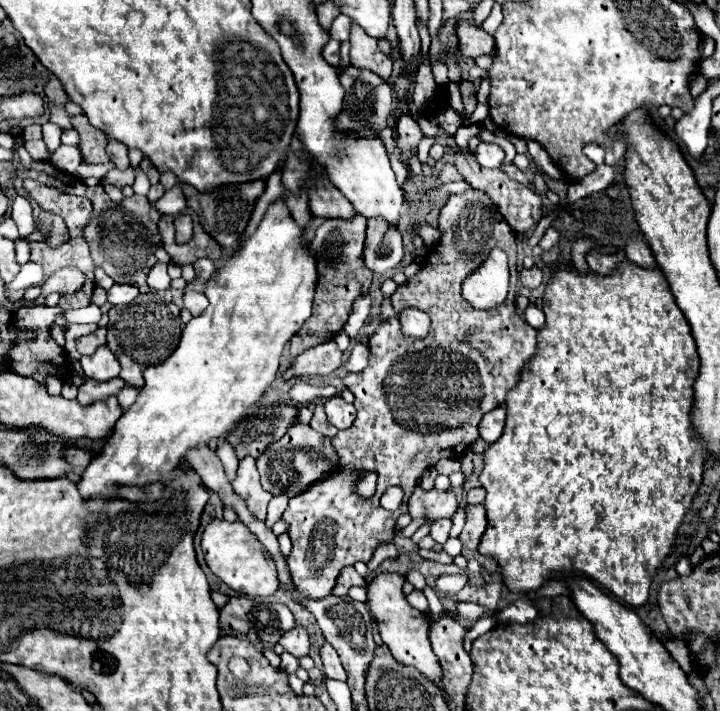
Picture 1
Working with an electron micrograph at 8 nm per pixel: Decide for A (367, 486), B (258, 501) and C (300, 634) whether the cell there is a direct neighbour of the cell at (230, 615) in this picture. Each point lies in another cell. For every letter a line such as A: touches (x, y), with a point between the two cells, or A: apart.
A: apart
B: apart
C: touches (285, 631)

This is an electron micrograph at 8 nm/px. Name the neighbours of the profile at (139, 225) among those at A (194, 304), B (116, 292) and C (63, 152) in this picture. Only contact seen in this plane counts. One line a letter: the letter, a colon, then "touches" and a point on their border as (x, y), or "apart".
A: apart
B: touches (130, 284)
C: touches (59, 169)

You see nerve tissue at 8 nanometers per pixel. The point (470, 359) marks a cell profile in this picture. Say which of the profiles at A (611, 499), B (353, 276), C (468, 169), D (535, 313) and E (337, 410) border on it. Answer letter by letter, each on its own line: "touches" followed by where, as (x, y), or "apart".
A: touches (522, 369)
B: apart
C: touches (496, 209)
D: touches (529, 324)
E: touches (353, 420)

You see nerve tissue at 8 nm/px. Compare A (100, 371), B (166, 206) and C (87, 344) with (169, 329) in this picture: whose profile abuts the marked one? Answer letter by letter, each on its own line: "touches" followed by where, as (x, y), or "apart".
A: touches (116, 358)
B: apart
C: touches (106, 335)

